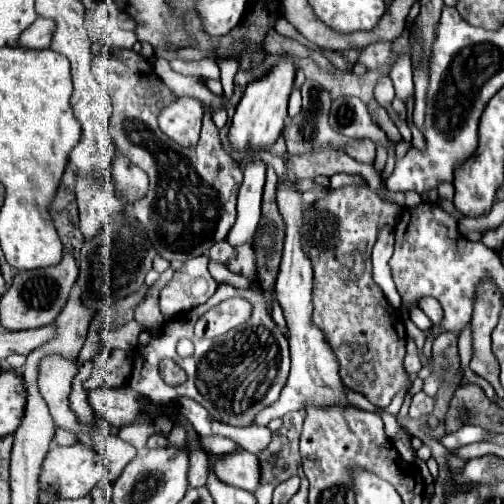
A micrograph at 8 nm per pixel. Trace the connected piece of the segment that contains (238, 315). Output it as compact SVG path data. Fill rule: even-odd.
M231 298L205 312L195 324L197 338L217 338L243 324L251 316L251 304L243 298Z

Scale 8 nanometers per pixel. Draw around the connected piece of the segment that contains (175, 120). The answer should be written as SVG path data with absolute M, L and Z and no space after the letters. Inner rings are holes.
M179 98L159 114L159 128L181 146L195 146L199 140L203 106L195 98Z

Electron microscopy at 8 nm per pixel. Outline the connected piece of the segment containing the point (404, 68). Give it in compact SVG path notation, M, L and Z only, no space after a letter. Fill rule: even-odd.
M405 56L401 60L397 60L391 68L391 74L389 78L393 80L393 86L395 86L395 96L401 100L401 102L407 102L407 98L411 98L415 94L415 88L413 88L413 74L411 74L411 60Z

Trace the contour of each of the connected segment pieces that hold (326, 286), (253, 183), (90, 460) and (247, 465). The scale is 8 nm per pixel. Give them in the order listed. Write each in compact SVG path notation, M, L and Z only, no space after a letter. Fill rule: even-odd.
M351 184L331 190L331 196L319 198L311 208L303 210L303 248L313 262L313 324L325 334L325 340L339 362L339 376L345 386L361 392L371 404L385 408L393 396L411 388L411 380L403 368L405 358L405 326L399 310L391 308L381 288L371 278L371 250L377 230L387 222L397 222L401 206L383 202L367 184Z
M249 158L243 174L245 174L245 180L243 180L239 202L237 202L237 222L227 236L227 242L231 246L243 246L245 242L251 242L261 220L265 164L261 160Z
M77 442L67 448L53 446L47 452L39 482L41 482L41 486L55 486L55 490L61 498L81 498L81 496L89 494L97 486L97 482L101 482L105 478L105 474L107 474L105 458L99 452L95 452L93 448L83 448L83 444Z
M243 450L237 454L223 454L215 456L209 454L211 458L215 458L215 474L219 476L219 480L223 480L225 484L231 484L235 488L243 488L253 492L259 486L259 460L255 454Z

